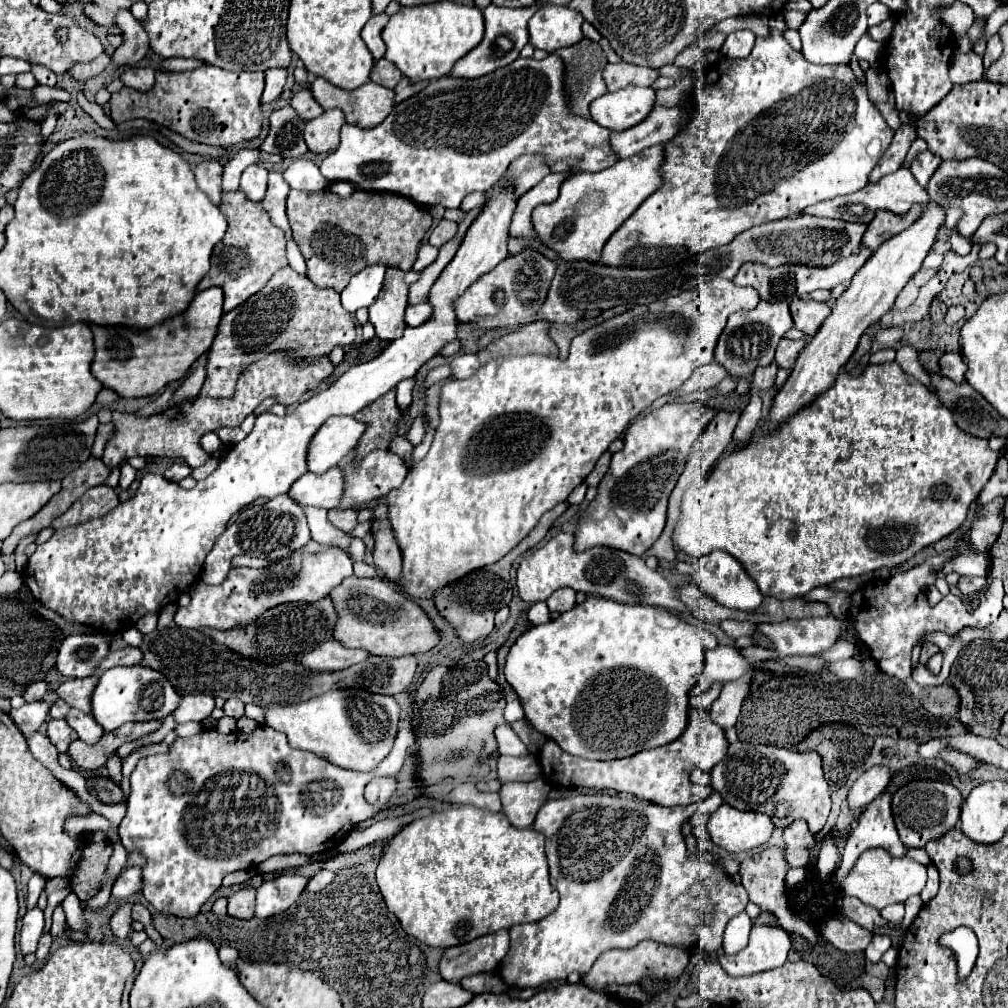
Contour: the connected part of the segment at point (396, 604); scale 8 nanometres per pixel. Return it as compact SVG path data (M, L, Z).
M351 575L343 579L341 585L337 585L329 593L329 597L337 613L333 637L345 647L359 647L369 651L371 655L403 657L425 653L439 641L439 635L423 609L415 601L403 597L403 593L397 593L395 587L381 577L363 579Z

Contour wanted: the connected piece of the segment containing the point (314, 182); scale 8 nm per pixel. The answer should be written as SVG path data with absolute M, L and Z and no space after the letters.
M297 157L283 171L283 177L291 185L291 189L301 189L301 191L325 189L325 177L321 177L319 167L313 161L305 159L305 157Z

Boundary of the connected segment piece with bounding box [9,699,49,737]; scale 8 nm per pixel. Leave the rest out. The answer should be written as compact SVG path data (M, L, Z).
M39 699L39 701L31 701L31 703L25 703L23 707L19 709L11 709L9 713L13 717L13 721L17 723L19 731L27 737L31 735L33 731L37 731L41 727L41 723L47 719L49 715L49 705Z

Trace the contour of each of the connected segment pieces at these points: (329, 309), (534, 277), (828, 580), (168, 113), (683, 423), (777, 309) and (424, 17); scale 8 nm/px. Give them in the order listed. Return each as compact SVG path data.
M291 267L281 269L261 293L255 293L245 305L223 315L217 337L207 357L207 379L201 393L213 397L231 397L241 365L261 359L263 353L287 351L295 363L309 363L315 357L331 353L335 345L349 345L357 335L357 319L343 309L339 293L317 289Z
M529 245L517 255L509 255L493 271L481 275L475 283L471 283L465 293L453 301L453 309L459 321L481 327L483 331L529 323L541 309L553 277L555 263Z
M895 361L883 363L883 365L867 365L867 369L859 377L839 373L833 387L821 393L811 405L793 413L789 419L777 425L777 429L769 433L765 431L755 439L751 439L745 447L731 451L729 455L723 455L719 463L713 467L711 475L703 479L699 487L691 487L683 495L681 517L675 525L673 541L683 553L691 557L703 557L715 549L721 549L733 555L743 565L747 575L757 583L763 595L775 597L779 601L787 601L793 597L807 595L815 587L831 585L833 581L843 577L859 577L863 573L869 573L881 567L891 569L911 559L923 547L953 533L965 521L969 505L979 497L985 483L989 481L997 465L997 459L999 459L999 453L989 449L987 439L979 439L961 431L953 421L953 415L949 413L949 409L945 409L941 401L937 401L937 395L931 393L923 383L919 383L911 375L903 373Z
M201 65L185 73L161 73L157 71L155 87L147 93L123 87L111 95L111 119L115 123L127 119L149 119L161 123L183 137L207 145L237 145L253 139L261 133L261 93L265 75L263 73L233 73L215 65Z
M695 401L667 403L637 419L627 429L625 447L613 455L595 499L577 523L573 549L587 551L593 547L611 547L633 555L645 555L665 527L667 499L687 463L689 451L713 415L715 409Z
M761 301L753 311L741 311L729 317L715 347L715 361L729 373L729 377L737 379L735 393L745 395L751 391L755 369L769 365L775 359L775 349L789 327L793 327L793 319L787 301Z
M437 1L421 7L401 7L383 29L383 41L387 45L385 57L393 61L411 81L439 79L447 75L465 53L479 45L481 39L483 13L477 7L467 7L453 1Z

